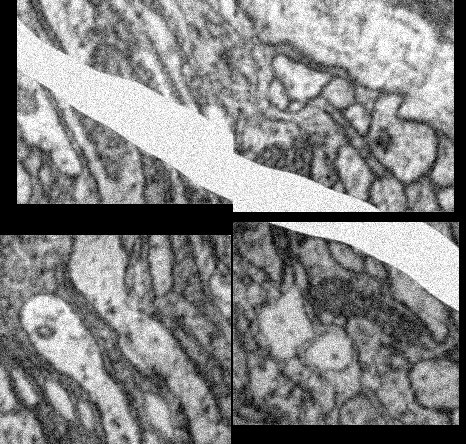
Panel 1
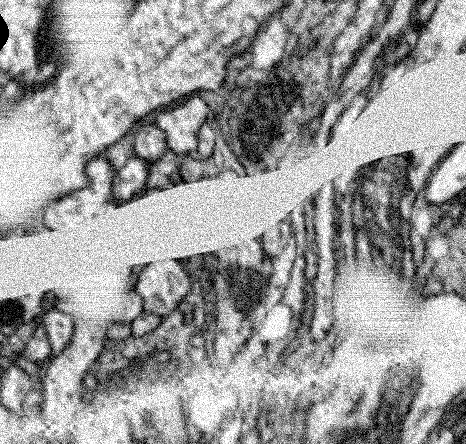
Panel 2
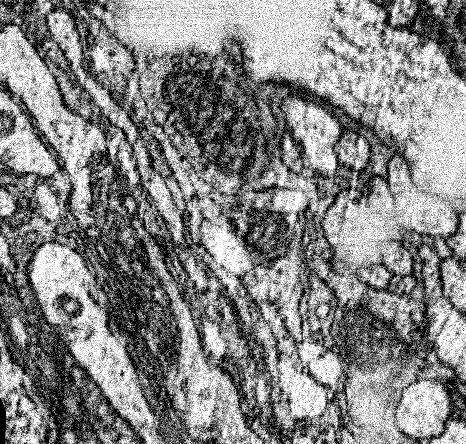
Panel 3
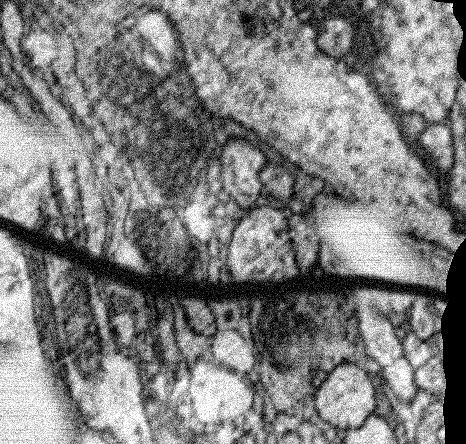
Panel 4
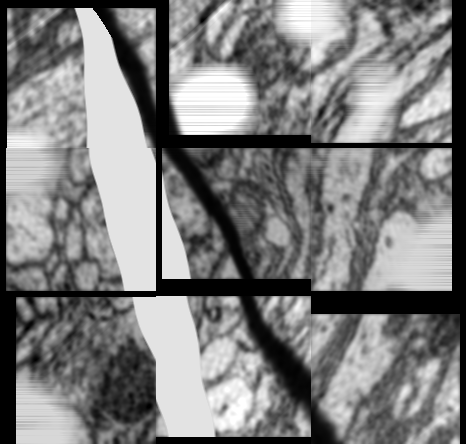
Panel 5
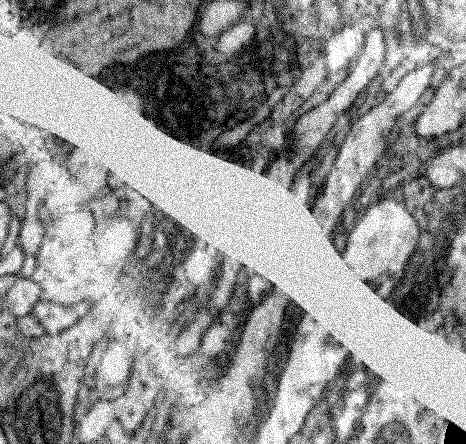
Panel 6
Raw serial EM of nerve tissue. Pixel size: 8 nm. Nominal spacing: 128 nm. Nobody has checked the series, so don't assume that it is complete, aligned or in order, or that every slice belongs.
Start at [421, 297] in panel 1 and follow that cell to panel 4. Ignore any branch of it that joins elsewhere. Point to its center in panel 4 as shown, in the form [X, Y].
[381, 344]

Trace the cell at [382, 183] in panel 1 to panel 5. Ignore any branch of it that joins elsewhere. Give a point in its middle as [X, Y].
[86, 276]

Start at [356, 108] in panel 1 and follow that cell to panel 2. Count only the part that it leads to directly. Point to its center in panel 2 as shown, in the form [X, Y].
[129, 182]

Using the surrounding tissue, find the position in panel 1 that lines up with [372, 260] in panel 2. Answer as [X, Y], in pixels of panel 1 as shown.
[102, 245]

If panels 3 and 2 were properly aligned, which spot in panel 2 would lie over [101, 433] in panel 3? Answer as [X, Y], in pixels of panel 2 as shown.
[465, 442]

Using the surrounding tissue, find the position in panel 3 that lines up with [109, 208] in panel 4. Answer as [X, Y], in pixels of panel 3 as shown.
[173, 197]

